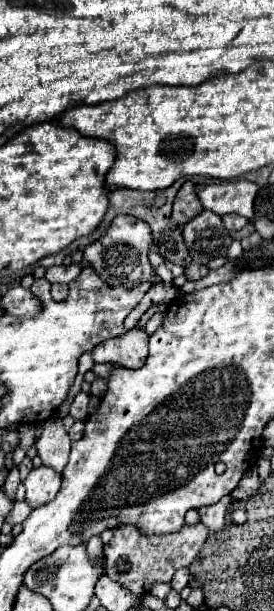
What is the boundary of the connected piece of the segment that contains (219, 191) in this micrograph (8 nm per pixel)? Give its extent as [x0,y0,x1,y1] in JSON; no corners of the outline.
[198,180,258,218]

